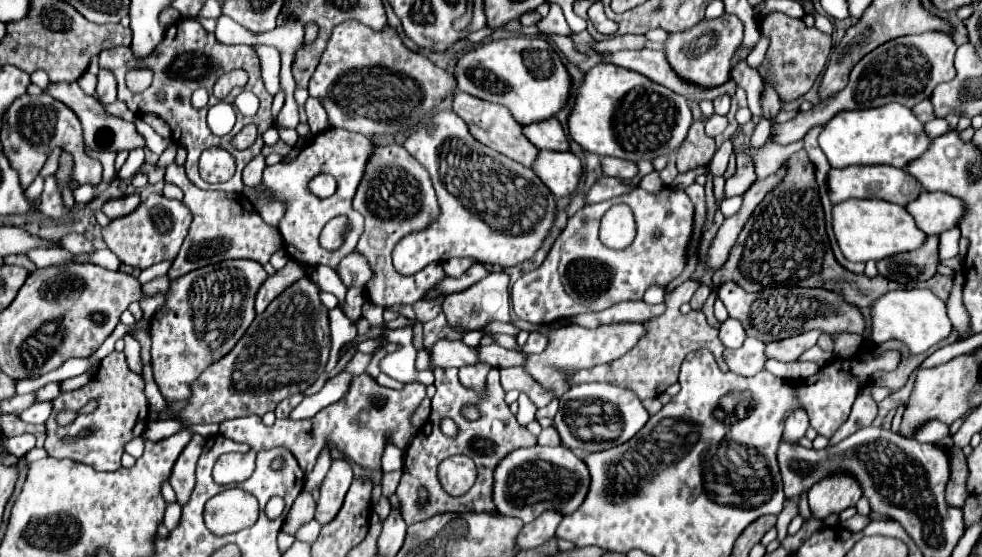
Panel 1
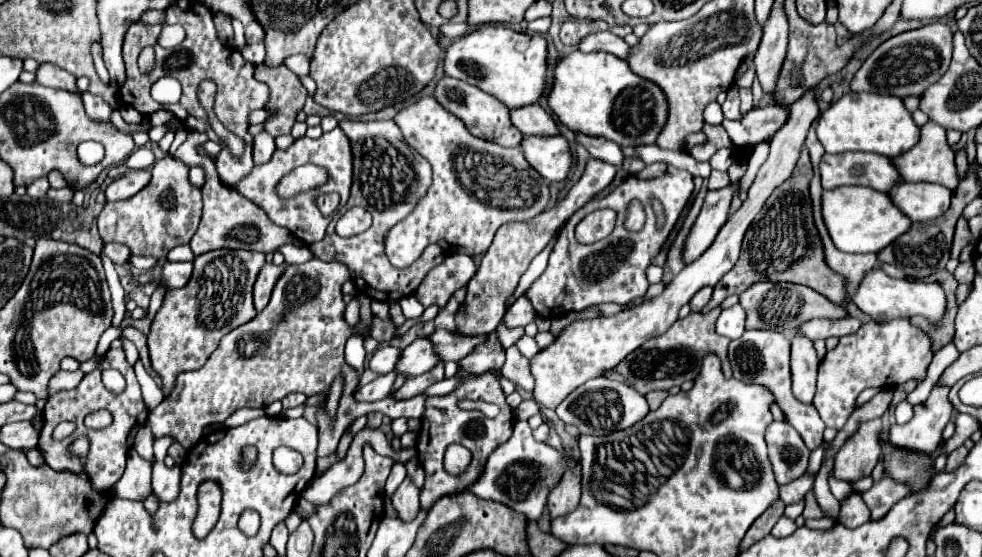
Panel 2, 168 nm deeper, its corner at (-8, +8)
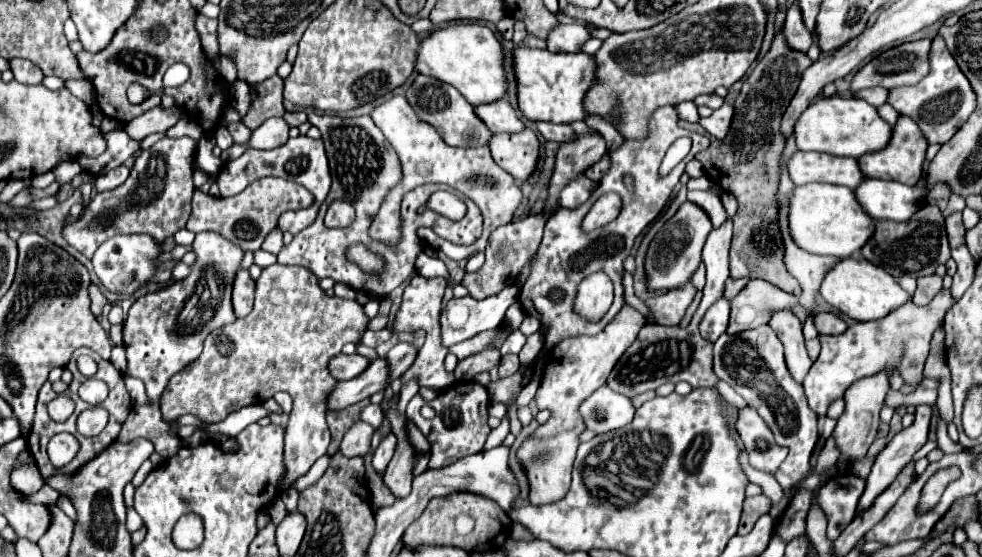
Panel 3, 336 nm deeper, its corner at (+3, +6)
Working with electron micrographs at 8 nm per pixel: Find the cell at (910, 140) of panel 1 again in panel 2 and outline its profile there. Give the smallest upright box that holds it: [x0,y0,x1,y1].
[817,93,919,157]

